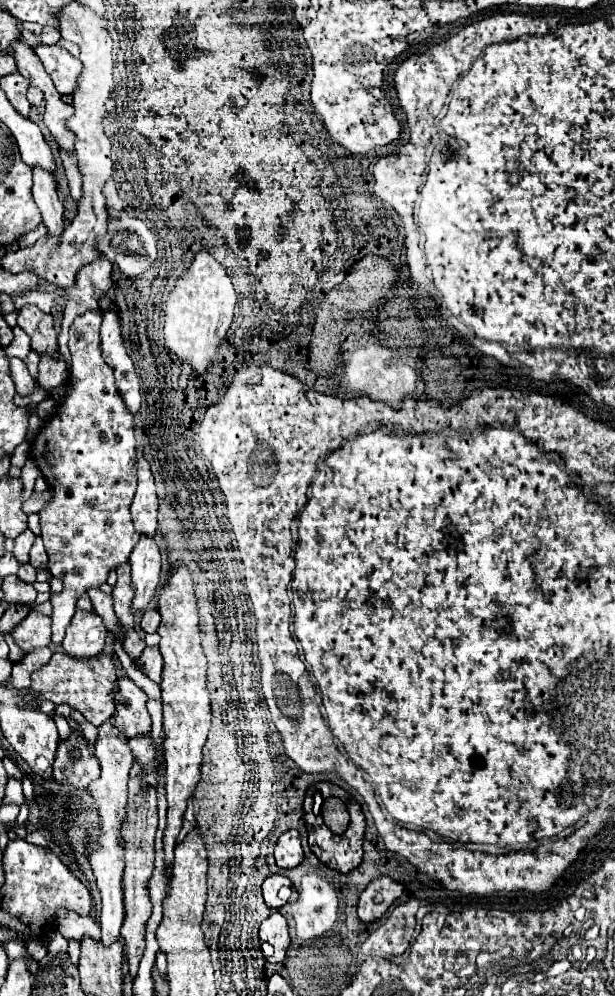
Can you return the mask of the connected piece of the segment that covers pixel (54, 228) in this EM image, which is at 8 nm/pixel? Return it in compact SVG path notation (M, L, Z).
M34 168L32 196L42 214L48 236L60 238L64 232L64 206L56 194L56 180L50 174L42 172L42 168Z

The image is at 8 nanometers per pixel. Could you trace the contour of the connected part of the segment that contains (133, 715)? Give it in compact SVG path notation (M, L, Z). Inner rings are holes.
M120 678L120 692L116 696L116 720L126 736L146 736L150 732L152 720L146 708L146 692L138 688L130 678Z

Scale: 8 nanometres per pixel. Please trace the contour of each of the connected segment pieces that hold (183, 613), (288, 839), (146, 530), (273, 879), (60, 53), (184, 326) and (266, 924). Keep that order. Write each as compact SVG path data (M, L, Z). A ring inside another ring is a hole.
M184 566L176 568L160 590L160 608L162 622L158 628L160 634L160 654L164 658L162 670L162 704L164 704L164 760L166 760L166 830L164 830L164 864L166 876L170 878L174 862L174 846L180 834L184 812L190 796L194 794L200 780L202 764L202 746L210 730L210 698L206 690L206 658L200 646L198 630L198 610L192 590L192 578Z
M288 830L284 832L274 848L274 858L280 868L294 868L304 860L302 844L300 844L300 834L298 830Z
M138 456L138 490L134 496L134 502L130 506L130 514L132 514L132 522L134 528L142 534L142 536L150 536L154 538L158 522L156 522L156 514L158 514L158 496L156 496L156 486L154 486L154 478L150 472L150 464Z
M270 874L270 876L264 880L264 884L262 884L264 902L266 902L270 908L280 908L280 906L286 904L286 900L282 900L282 898L278 896L278 892L280 892L282 886L292 888L292 882L290 882L286 876L282 876L282 874Z
M36 46L34 52L54 80L56 90L60 94L72 94L78 86L78 76L82 74L82 62L60 46Z
M200 250L192 266L176 280L176 286L166 300L164 338L168 350L176 354L180 362L188 362L196 374L206 374L210 360L216 356L232 324L234 306L236 292L226 270L206 250Z
M280 912L270 914L260 926L260 948L268 962L282 962L290 946L288 922Z

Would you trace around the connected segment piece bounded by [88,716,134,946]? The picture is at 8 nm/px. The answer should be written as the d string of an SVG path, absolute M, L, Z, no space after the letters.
M110 716L102 726L98 726L98 738L96 738L96 756L102 766L102 774L98 780L94 780L88 790L92 792L98 812L100 812L100 834L96 842L88 842L90 852L90 864L96 876L96 884L102 892L102 914L100 914L100 928L102 928L102 944L110 946L120 940L120 928L124 922L124 904L122 904L122 848L120 848L120 824L122 816L126 812L126 782L128 772L134 764L132 750L128 746L128 738L120 728L112 724L114 716Z

